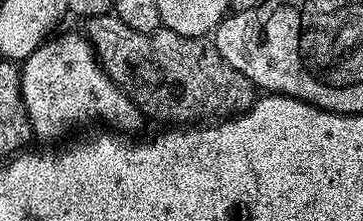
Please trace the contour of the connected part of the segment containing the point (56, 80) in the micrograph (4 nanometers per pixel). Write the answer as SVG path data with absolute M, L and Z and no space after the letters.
M83 33L49 37L20 66L20 87L26 112L30 116L32 133L52 144L55 138L68 134L79 122L105 122L105 127L120 132L132 132L142 121L128 93L100 67L91 42Z

